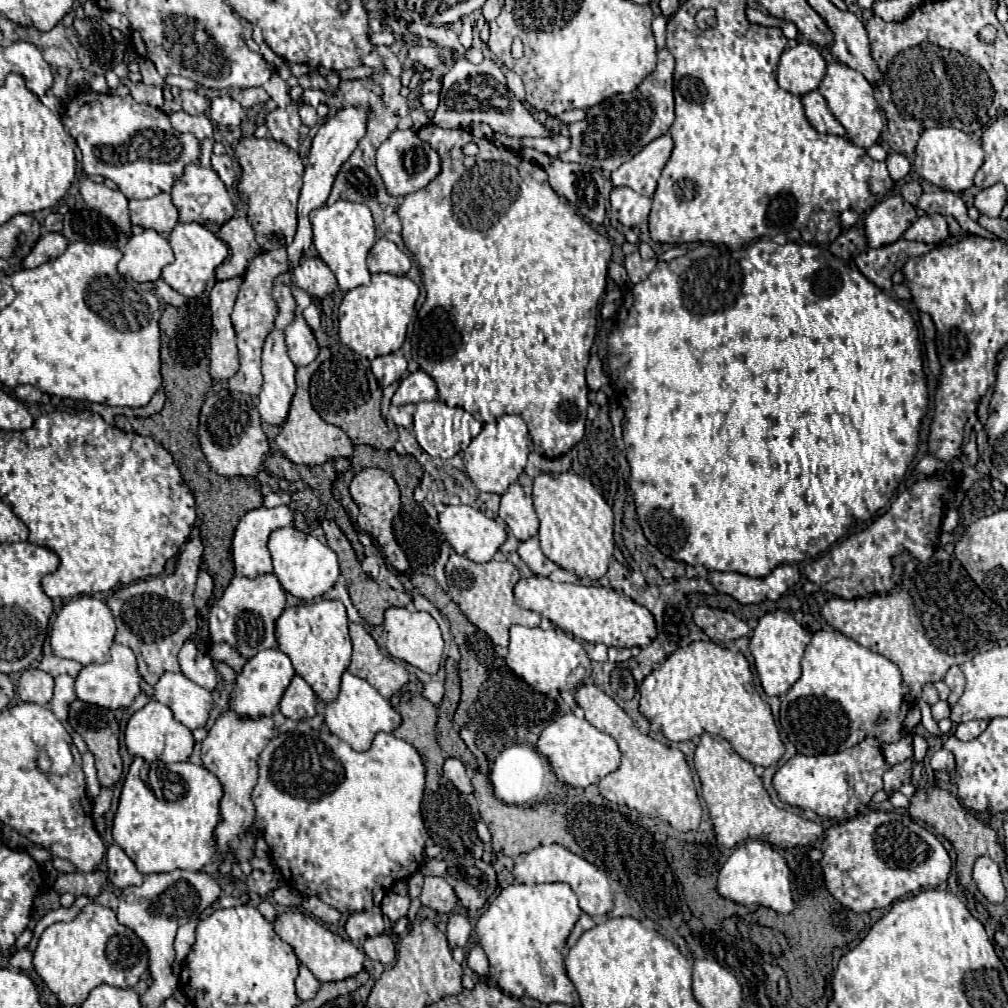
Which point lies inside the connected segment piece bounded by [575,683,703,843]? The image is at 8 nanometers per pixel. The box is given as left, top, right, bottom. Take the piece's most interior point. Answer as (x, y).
(654, 779)

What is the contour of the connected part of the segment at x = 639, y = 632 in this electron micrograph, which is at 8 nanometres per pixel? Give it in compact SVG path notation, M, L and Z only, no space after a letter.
M533 575L529 579L519 579L519 583L515 585L515 599L517 605L523 609L531 609L537 611L539 615L547 617L551 623L555 623L559 629L563 629L565 633L571 633L575 639L581 641L589 641L589 643L603 643L607 647L647 647L653 643L653 639L657 637L657 629L655 629L655 619L649 613L649 609L645 609L643 605L637 605L633 599L629 599L623 593L617 593L611 587L585 587L581 583L555 583L549 577L539 577Z

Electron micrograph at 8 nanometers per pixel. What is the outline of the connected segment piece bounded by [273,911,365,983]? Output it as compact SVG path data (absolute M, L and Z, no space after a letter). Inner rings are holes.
M299 911L283 913L275 919L273 927L275 927L275 933L281 937L281 941L285 941L293 947L297 959L305 967L309 967L311 973L321 983L343 981L347 977L355 977L365 967L365 953L361 949L357 949L349 939L343 939L343 937L331 933L329 929L325 929L321 923L317 923L315 919L311 919L305 913L299 913Z

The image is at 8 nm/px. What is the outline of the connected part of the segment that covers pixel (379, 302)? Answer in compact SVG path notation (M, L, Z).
M377 273L371 275L371 283L363 287L355 287L345 293L339 305L339 337L341 341L355 353L367 357L371 361L371 371L381 387L397 381L405 369L407 361L401 349L407 333L407 325L415 311L415 301L419 297L417 285L409 277Z

